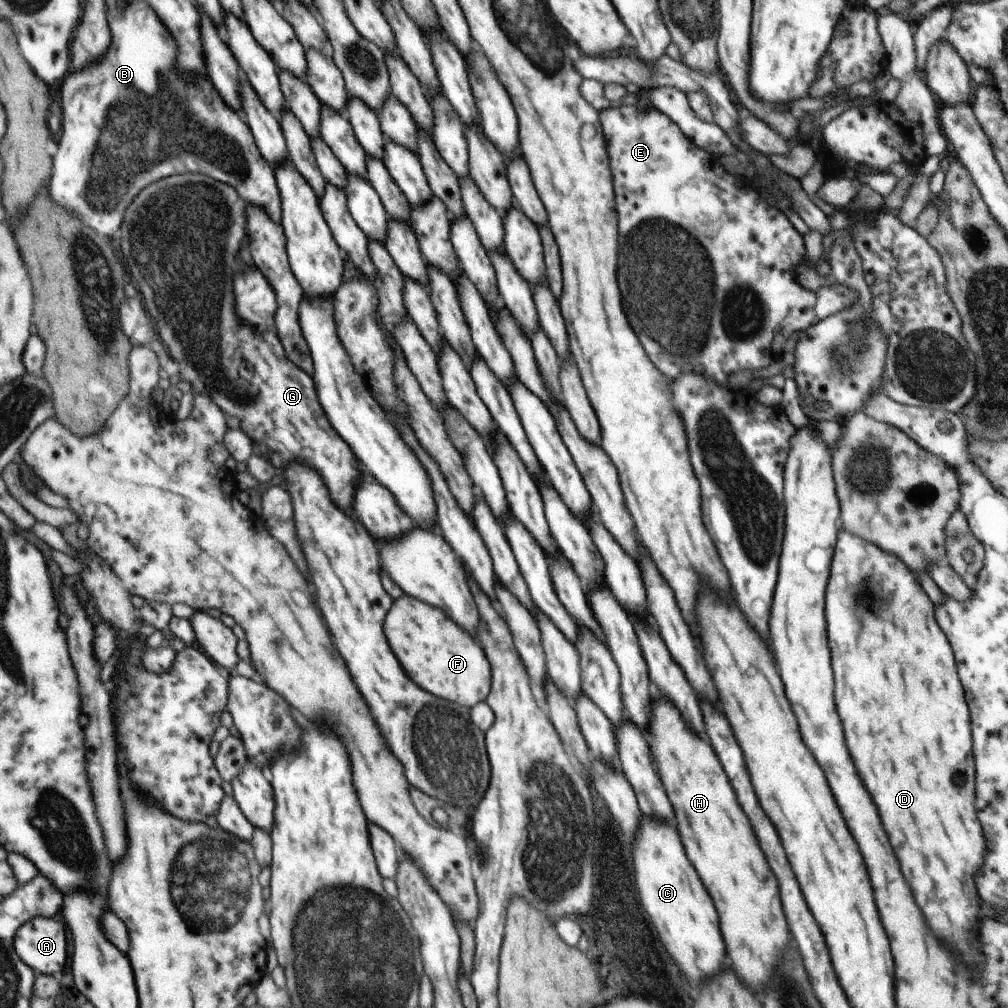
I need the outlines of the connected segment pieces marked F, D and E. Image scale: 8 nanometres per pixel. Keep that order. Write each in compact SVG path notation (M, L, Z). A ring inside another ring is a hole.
M403 595L395 599L395 608L387 610L383 620L383 634L387 638L389 648L395 648L395 656L403 660L403 668L407 668L407 676L411 676L419 688L436 697L455 704L466 705L469 709L486 699L491 688L491 667L483 654L483 649L474 638L460 626L457 626L441 609L417 600L415 597Z
M845 532L839 536L839 544L835 544L835 564L830 564L831 584L827 584L827 636L831 636L831 652L835 652L835 700L839 700L839 716L843 716L843 728L847 728L847 748L851 748L851 756L855 756L855 764L859 764L859 772L863 772L863 784L867 784L867 792L875 796L875 804L879 804L879 816L883 816L883 824L887 824L887 836L891 836L891 848L899 852L899 864L903 864L903 876L911 880L911 888L915 888L915 900L919 900L919 908L923 908L923 916L931 920L931 928L935 928L935 936L943 936L947 944L963 956L963 960L979 960L977 944L971 936L971 928L979 916L979 900L977 886L974 884L974 872L983 862L984 838L980 822L974 809L974 758L971 756L971 736L969 736L969 714L963 698L961 684L955 674L955 662L951 648L943 631L937 628L933 620L934 604L921 590L917 578L909 572L907 565L899 557L880 549L877 545L853 533Z
M621 105L618 108L603 109L603 136L607 136L607 144L611 144L611 172L615 172L615 204L619 204L619 288L623 288L623 304L627 304L627 316L631 316L631 324L635 324L635 332L639 332L639 340L643 340L643 348L651 352L651 360L659 364L659 372L673 378L683 372L701 373L719 385L726 384L727 375L736 370L757 370L781 360L783 344L795 330L803 330L811 324L817 324L821 318L834 315L841 309L850 307L855 302L856 292L841 285L823 287L818 291L803 288L795 280L794 271L799 265L805 250L801 236L793 230L787 218L775 207L761 200L761 196L747 186L745 182L729 176L723 176L721 186L703 178L703 170L721 168L711 151L703 152L693 141L666 115L651 107L640 109L637 105Z

